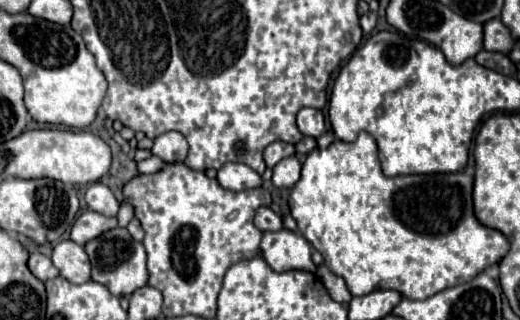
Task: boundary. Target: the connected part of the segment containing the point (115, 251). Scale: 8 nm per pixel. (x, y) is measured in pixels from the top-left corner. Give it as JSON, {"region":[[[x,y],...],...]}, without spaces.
{"region":[[[115,227],[95,239],[91,239],[85,245],[85,253],[91,259],[91,279],[105,285],[113,295],[117,297],[127,297],[135,289],[147,285],[149,281],[149,271],[145,267],[145,247],[135,241],[127,229]]]}

